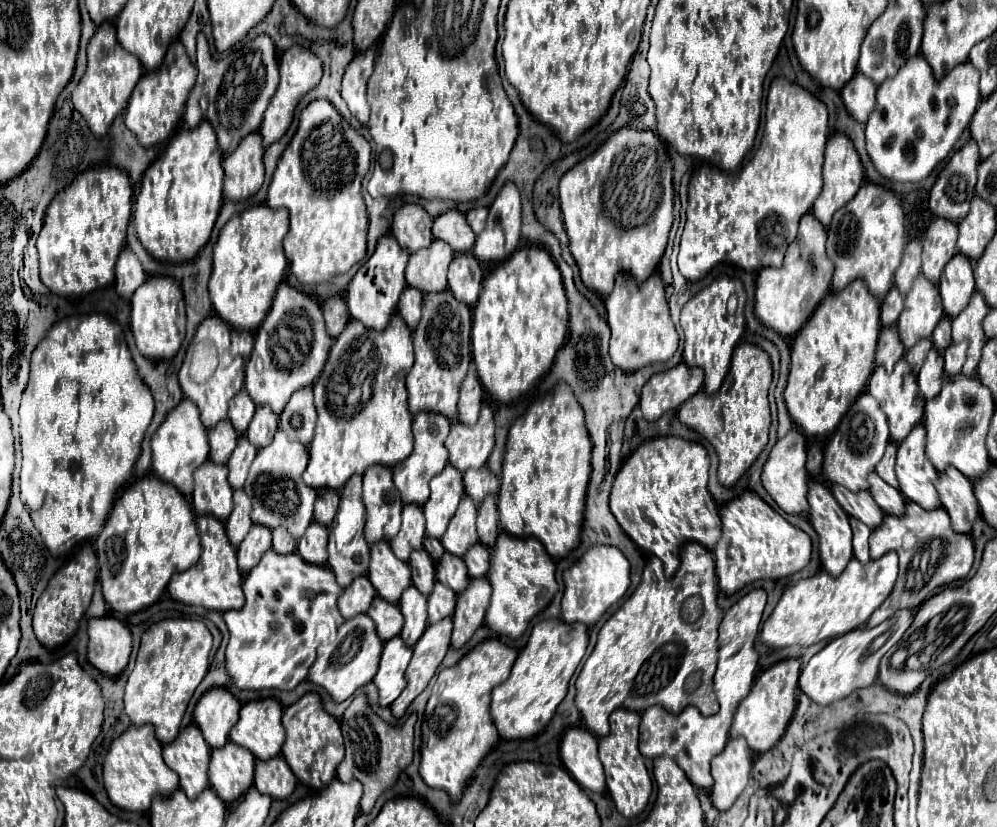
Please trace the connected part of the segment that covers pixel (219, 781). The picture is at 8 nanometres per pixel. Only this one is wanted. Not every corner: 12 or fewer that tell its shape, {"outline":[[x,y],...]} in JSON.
{"outline":[[243,746],[211,752],[209,782],[223,802],[253,784],[255,758]]}

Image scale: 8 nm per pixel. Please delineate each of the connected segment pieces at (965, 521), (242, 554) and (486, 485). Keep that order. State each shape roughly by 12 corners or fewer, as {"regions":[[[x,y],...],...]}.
{"regions":[[[957,468],[939,476],[937,490],[953,528],[969,534],[979,516],[971,480]],[[253,524],[237,548],[247,574],[271,548],[271,530]],[[489,468],[463,474],[465,492],[479,504],[497,494],[499,478]]]}

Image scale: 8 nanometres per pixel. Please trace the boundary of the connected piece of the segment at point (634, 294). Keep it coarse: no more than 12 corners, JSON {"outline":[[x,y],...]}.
{"outline":[[619,272],[607,302],[611,360],[667,362],[679,336],[659,274]]}

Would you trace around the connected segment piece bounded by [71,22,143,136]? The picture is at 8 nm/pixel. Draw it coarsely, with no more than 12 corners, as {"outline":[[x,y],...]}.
{"outline":[[111,22],[87,46],[87,70],[71,94],[95,136],[127,106],[143,76]]}

